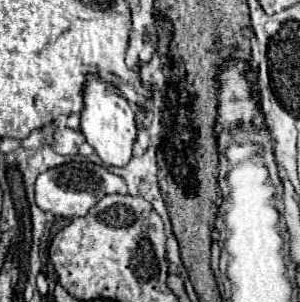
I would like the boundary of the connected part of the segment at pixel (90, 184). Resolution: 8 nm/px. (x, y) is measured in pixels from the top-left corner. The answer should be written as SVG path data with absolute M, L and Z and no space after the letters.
M71 161L67 165L53 167L37 177L35 201L43 211L51 211L57 217L85 217L101 197L119 193L123 185L123 177L111 173L101 165L95 165L91 161Z

